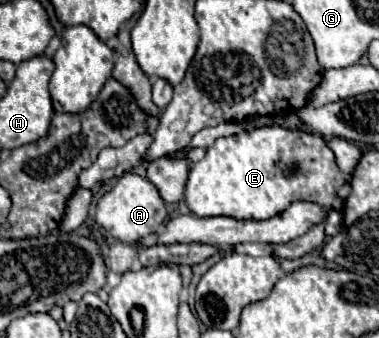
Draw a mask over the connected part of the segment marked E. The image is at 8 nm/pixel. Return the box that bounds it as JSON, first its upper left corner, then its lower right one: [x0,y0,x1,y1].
[186,126,346,220]

